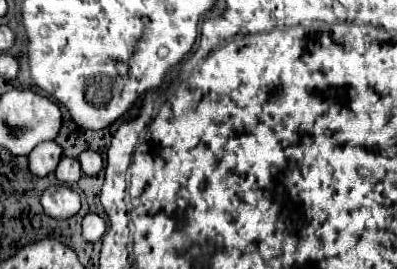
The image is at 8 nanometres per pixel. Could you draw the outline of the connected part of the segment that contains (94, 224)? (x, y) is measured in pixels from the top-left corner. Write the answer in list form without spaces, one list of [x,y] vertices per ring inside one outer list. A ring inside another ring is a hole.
[[[87,213],[83,217],[83,237],[87,241],[91,241],[91,243],[95,243],[95,241],[99,241],[103,237],[105,227],[107,227],[105,221],[99,215],[95,215],[95,213]]]

